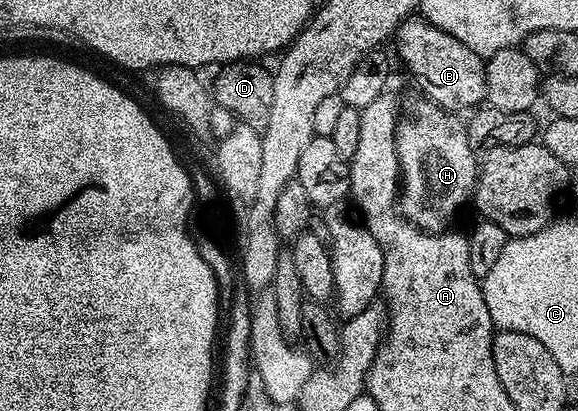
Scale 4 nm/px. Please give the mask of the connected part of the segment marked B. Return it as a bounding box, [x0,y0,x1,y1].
[395,17,485,113]

